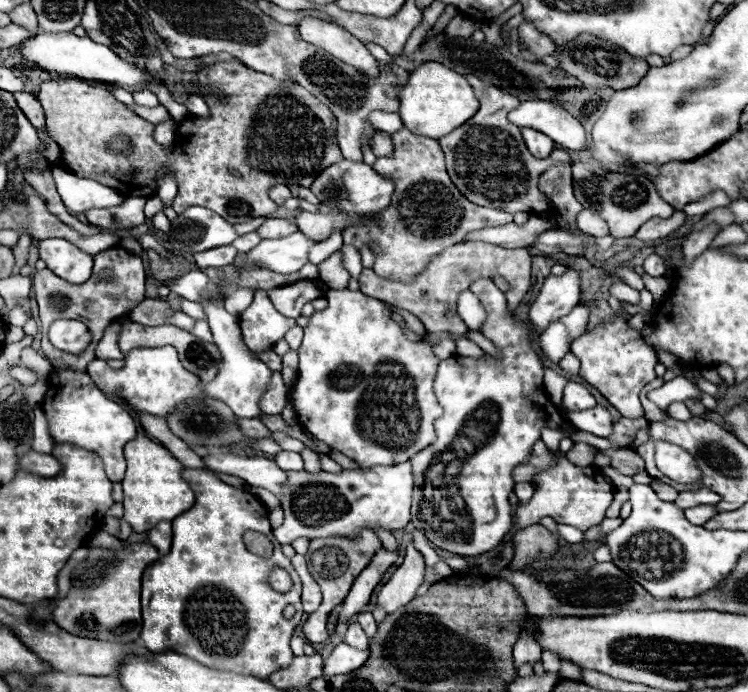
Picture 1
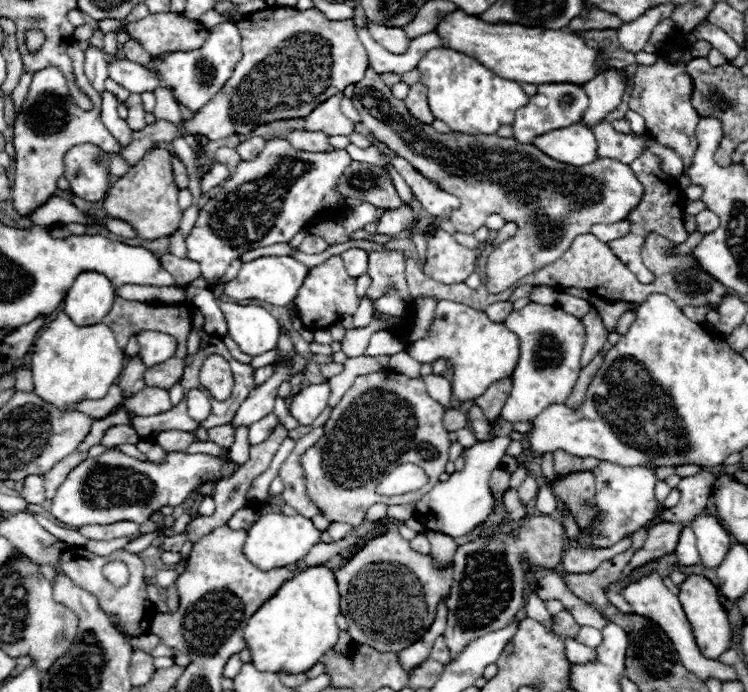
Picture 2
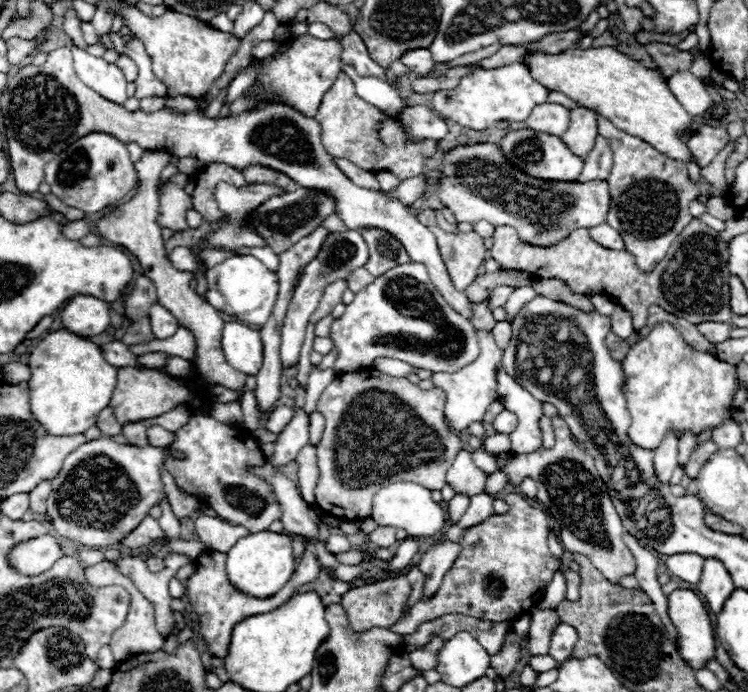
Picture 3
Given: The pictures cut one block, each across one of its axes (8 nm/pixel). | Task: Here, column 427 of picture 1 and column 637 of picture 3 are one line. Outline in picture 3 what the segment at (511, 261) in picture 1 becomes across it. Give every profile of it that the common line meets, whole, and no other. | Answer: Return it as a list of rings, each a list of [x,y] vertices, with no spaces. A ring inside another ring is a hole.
[[[696,218],[678,234],[678,238],[672,242],[668,254],[658,262],[658,266],[650,274],[640,272],[632,254],[628,254],[626,250],[610,250],[610,248],[596,244],[590,238],[586,228],[574,230],[568,238],[564,238],[562,242],[558,242],[556,246],[550,246],[550,248],[524,244],[512,226],[498,226],[494,230],[492,238],[494,238],[494,246],[490,248],[490,258],[494,258],[500,264],[500,270],[528,272],[528,274],[534,274],[536,278],[556,278],[556,280],[566,282],[566,286],[574,294],[582,294],[582,296],[594,296],[594,294],[612,296],[612,300],[616,304],[620,304],[622,308],[626,308],[632,314],[634,330],[640,330],[646,324],[650,304],[658,304],[666,312],[670,312],[678,318],[686,318],[688,322],[694,322],[694,324],[698,324],[698,322],[728,322],[732,318],[732,314],[730,314],[730,288],[728,288],[730,274],[726,268],[728,244],[720,240],[716,230],[708,228],[706,224],[698,222]]]

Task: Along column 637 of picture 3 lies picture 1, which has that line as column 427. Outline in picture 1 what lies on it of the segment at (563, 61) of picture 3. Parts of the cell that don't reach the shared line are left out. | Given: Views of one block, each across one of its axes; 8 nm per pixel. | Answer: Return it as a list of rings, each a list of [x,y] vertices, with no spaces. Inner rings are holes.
[[[424,62],[412,70],[400,90],[400,118],[408,130],[428,138],[442,138],[444,134],[462,126],[478,110],[478,100],[466,78],[440,62]]]

